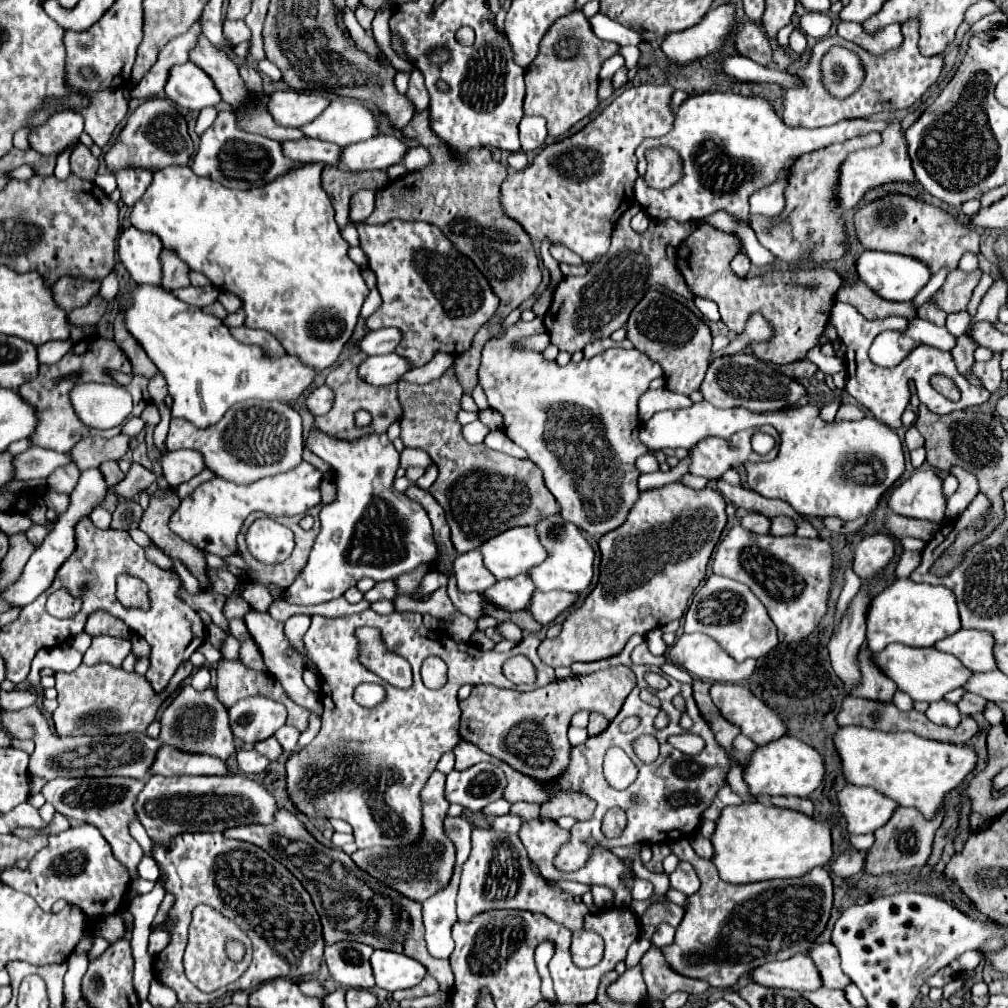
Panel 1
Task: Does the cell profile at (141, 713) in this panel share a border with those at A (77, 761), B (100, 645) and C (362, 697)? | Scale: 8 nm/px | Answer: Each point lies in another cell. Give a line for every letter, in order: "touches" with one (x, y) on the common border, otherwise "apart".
A: touches (100, 733)
B: touches (101, 662)
C: apart

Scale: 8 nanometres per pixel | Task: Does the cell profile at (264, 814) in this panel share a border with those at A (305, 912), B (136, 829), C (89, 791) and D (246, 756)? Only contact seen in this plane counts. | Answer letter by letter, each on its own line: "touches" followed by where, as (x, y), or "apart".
A: touches (184, 832)
B: touches (143, 827)
C: touches (136, 798)
D: touches (246, 775)

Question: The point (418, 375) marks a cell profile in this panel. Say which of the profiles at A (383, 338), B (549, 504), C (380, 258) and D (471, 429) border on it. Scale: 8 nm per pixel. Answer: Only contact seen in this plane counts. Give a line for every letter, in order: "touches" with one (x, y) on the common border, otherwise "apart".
A: apart
B: touches (426, 382)
C: touches (432, 357)
D: apart

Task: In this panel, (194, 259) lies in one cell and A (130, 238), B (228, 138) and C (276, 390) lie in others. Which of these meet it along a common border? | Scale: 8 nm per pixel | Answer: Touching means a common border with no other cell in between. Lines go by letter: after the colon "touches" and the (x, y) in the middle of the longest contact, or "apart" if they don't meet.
A: touches (149, 232)
B: touches (238, 188)
C: touches (301, 361)

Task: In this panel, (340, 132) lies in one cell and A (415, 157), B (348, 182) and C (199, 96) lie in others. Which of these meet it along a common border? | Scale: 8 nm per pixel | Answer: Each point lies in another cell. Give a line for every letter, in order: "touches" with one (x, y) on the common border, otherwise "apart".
A: apart
B: apart
C: apart

